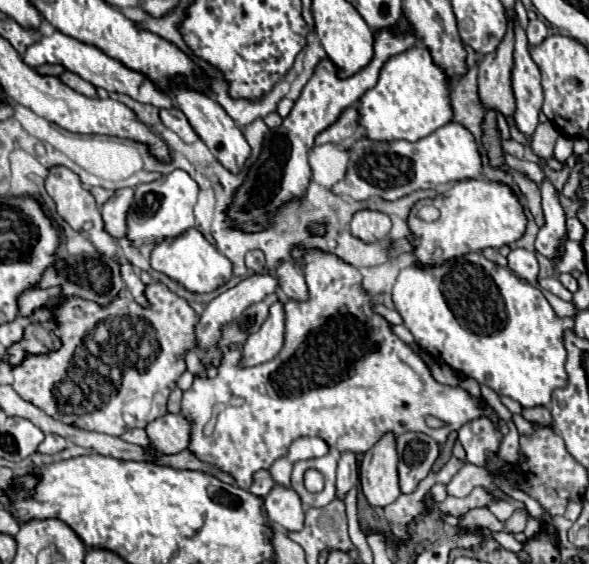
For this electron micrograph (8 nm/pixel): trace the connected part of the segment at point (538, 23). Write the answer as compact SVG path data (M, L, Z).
M540 18L530 20L530 24L526 28L526 36L528 36L530 44L540 44L548 36L548 28L546 28L544 20L540 20Z

